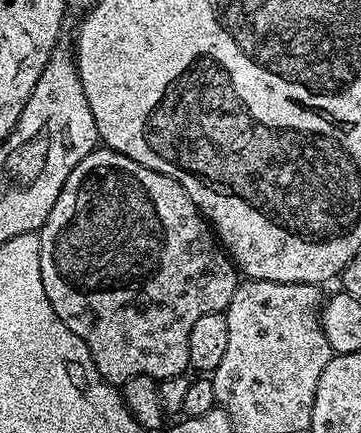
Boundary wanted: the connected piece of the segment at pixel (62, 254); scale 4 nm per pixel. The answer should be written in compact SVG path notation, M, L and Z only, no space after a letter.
M98 147L91 151L74 167L62 193L58 193L58 201L54 201L54 209L50 209L50 217L46 217L40 228L40 264L42 265L42 289L46 289L46 297L58 313L58 317L90 349L94 365L98 373L113 385L123 385L130 377L145 375L157 381L169 379L175 375L183 375L189 370L190 357L190 328L198 321L198 317L206 317L206 313L227 312L230 301L236 292L238 282L238 268L228 258L227 251L220 246L209 222L190 201L186 189L182 189L178 181L156 170L147 169L139 165L128 155L120 154L105 147Z

